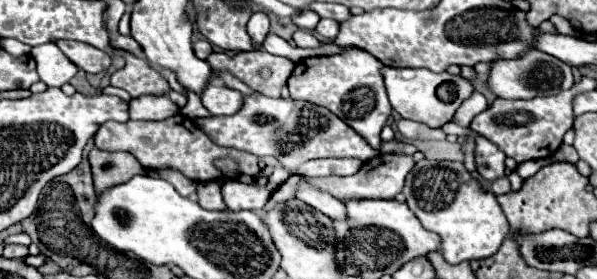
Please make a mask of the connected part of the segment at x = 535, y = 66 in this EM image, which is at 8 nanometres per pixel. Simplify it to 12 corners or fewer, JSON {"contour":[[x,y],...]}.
{"contour":[[536,49],[490,63],[496,97],[532,99],[574,85],[572,69]]}

